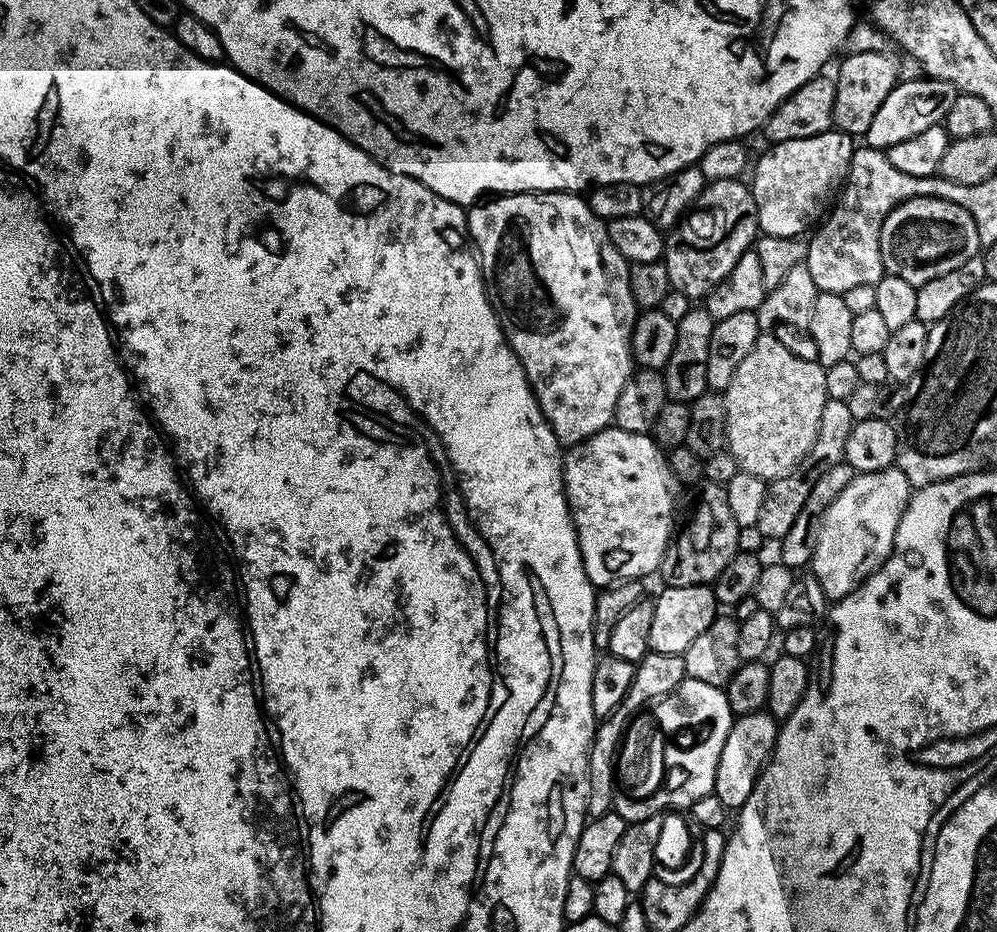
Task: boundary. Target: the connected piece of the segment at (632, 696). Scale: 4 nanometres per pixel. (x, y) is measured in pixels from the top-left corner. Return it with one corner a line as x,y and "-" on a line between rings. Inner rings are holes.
648,651
640,661
635,664
634,682
630,682
630,690
626,690
626,698
618,702
618,710
601,719
596,725
596,733
590,746
588,755
588,791
587,815
591,818
602,818
602,814
613,811
612,803
618,791
616,778
616,757
620,754
620,744
624,741
624,733
628,730
634,717
640,715
657,700
675,690
686,678
686,662
678,654
658,654

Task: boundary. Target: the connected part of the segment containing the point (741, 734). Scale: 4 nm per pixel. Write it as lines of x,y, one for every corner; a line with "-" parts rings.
767,710
733,719
730,734
726,734
726,746
722,746
722,758
718,758
718,774
714,778
715,794
722,798
722,806
738,810
746,798
750,798
750,790
754,790
760,771
776,747
777,731
778,722

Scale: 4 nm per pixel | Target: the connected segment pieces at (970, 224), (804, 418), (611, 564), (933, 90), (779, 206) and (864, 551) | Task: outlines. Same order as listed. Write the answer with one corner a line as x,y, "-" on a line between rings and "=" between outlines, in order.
915,196
903,200
882,222
880,249
885,273
906,278
906,282
917,286
930,282
930,278
942,278
950,270
958,270
962,262
970,262
981,248
974,218
962,206
942,198
=
761,334
754,342
754,346
750,350
750,354
746,354
746,358
742,358
742,366
738,366
738,370
734,370
734,378
730,382
730,386
725,388
723,393
724,401
726,402
726,436
728,438
727,451
732,453
742,472
749,472
758,478
762,478
765,482
771,482
782,478
786,474
790,474
796,468
796,465
804,459
816,441
816,435
820,429
822,422
822,406
826,406
829,400
826,394
826,374
824,369
820,367
815,359
803,360
800,356
795,356
782,341
776,337
776,334
=
609,426
598,434
586,438
580,444
571,445
563,453
562,459
564,461
564,495
568,497
568,511
572,513
572,522
576,526
576,541
580,544
580,557
584,563
589,582
597,589
601,589
607,588
609,584
619,584
621,580
644,580
652,571
655,573
664,561
664,551
669,538
672,537
674,517
678,511
678,496
676,500
678,485
668,465
665,449
659,448
651,435
630,434
621,428
=
919,78
920,80
901,79
886,94
886,102
878,106
878,114
874,114
874,122
870,122
870,130
866,130
863,139
867,147
887,150
898,142
906,142
906,138
914,138
914,134
922,134
922,130
930,130
930,126
943,121
946,110
954,103
958,90
950,82
=
833,130
814,134
814,138
794,138
794,142
773,144
767,150
769,152
761,154
756,164
756,173
750,179
760,232
765,236
804,236
829,211
834,197
848,178
848,167
854,151
853,137
=
893,466
877,472
859,473
852,479
850,486
846,486
846,490
842,490
842,494
834,498
834,506
830,506
830,510
826,510
824,515
818,546
810,565
811,575
818,578
829,601
835,602
850,594
867,576
877,572
887,562
888,555
892,553
892,543
896,540
900,519
913,495
914,489
906,474
902,474
900,467

